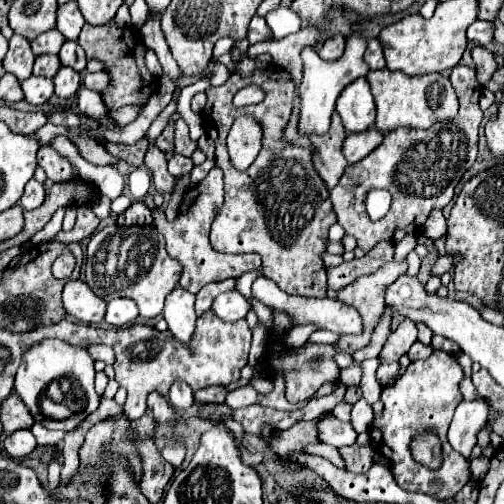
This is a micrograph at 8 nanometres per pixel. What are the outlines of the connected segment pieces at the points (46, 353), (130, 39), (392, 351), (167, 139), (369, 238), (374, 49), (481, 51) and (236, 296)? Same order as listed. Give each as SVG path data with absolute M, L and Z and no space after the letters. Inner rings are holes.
M43 340L41 344L37 346L31 346L25 354L23 354L23 362L15 374L15 392L17 396L25 402L25 406L29 408L29 412L33 414L33 418L37 422L41 422L45 428L49 430L69 430L69 428L75 428L87 414L91 414L97 406L99 406L99 396L93 388L93 378L95 378L95 368L93 368L93 358L87 354L85 348L81 346L71 346L63 340ZM63 378L71 378L69 382L69 390L71 394L75 396L75 402L83 406L81 412L75 412L71 418L67 420L47 420L43 418L41 410L39 410L39 394L47 388L47 384L51 382L57 382L57 380L63 380Z
M111 22L105 26L91 26L85 24L77 42L83 46L87 58L97 58L105 62L105 70L111 72L111 88L103 92L103 100L107 100L107 106L111 110L117 110L127 104L141 104L145 102L159 86L159 80L147 72L145 68L145 44L135 28L115 28Z
M403 320L403 322L397 326L397 330L393 330L391 336L387 338L381 354L377 356L379 362L385 364L385 362L391 362L391 360L399 360L401 354L405 354L415 340L417 340L415 322Z
M173 122L161 132L161 136L155 140L155 144L157 144L163 152L173 150Z
M455 66L449 80L459 98L459 114L453 120L433 124L427 130L397 128L389 132L371 156L365 156L359 164L347 166L339 184L329 192L337 222L343 226L345 234L357 240L363 252L369 252L381 240L397 244L405 234L421 232L429 212L443 210L451 202L457 182L473 166L477 156L477 128L483 118L479 108L481 84L475 78L475 70L469 66ZM373 188L385 188L393 198L391 210L377 222L371 222L365 210L367 192Z
M373 38L373 40L369 40L369 44L367 44L367 50L365 50L365 62L367 62L367 66L371 68L371 70L381 70L381 68L385 68L385 58L383 58L383 50L381 50L381 44Z
M475 44L471 50L471 56L473 56L473 62L477 64L477 74L479 74L481 84L487 84L495 72L495 66L497 66L493 60L493 54L487 52L483 46Z
M233 290L233 292L225 292L225 294L217 296L211 308L213 308L213 312L221 320L225 320L225 322L237 322L237 320L247 316L247 312L251 310L251 302L241 292Z

